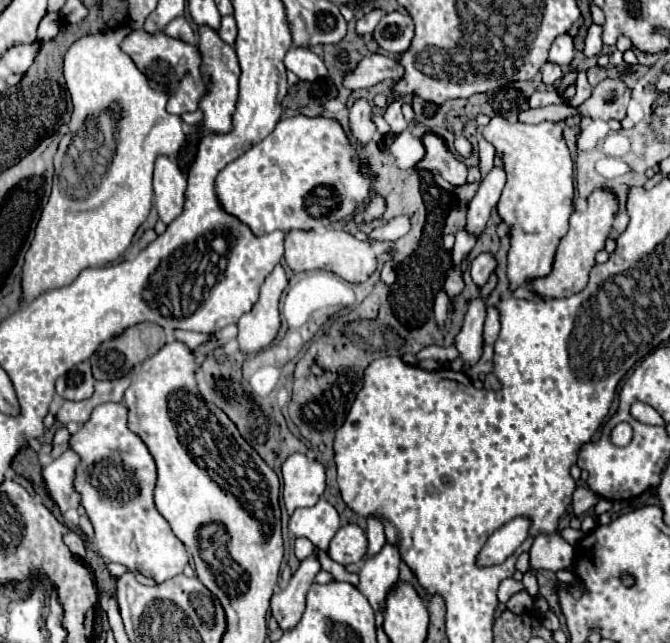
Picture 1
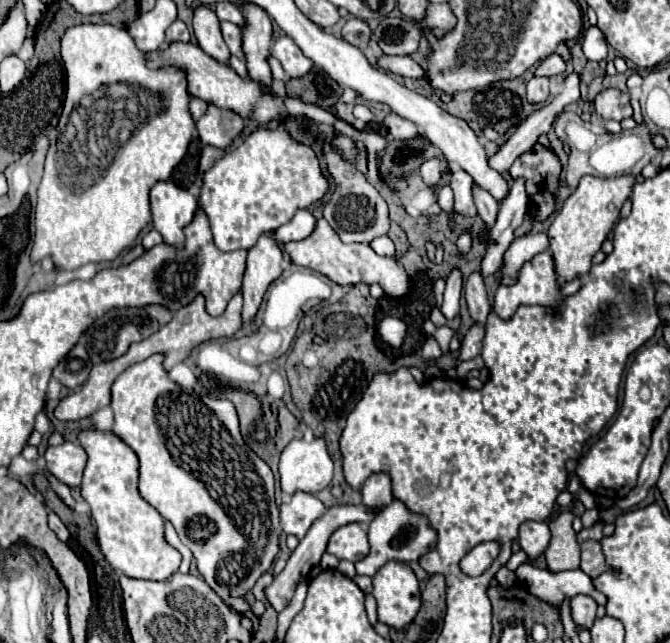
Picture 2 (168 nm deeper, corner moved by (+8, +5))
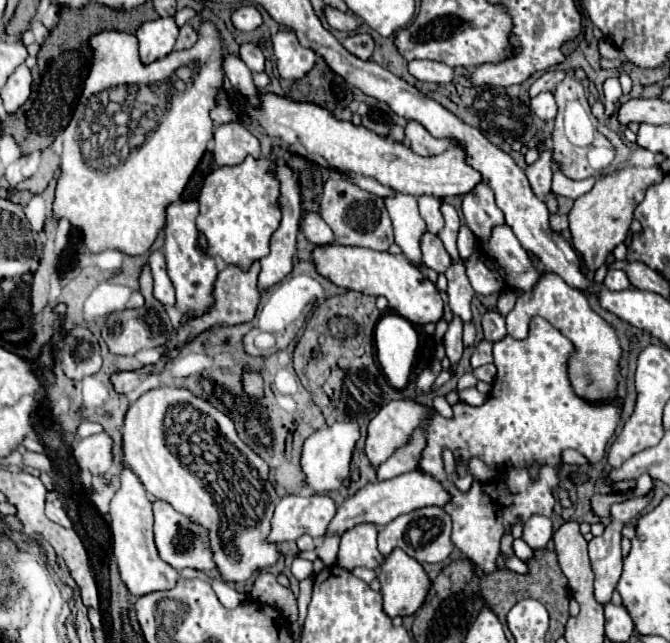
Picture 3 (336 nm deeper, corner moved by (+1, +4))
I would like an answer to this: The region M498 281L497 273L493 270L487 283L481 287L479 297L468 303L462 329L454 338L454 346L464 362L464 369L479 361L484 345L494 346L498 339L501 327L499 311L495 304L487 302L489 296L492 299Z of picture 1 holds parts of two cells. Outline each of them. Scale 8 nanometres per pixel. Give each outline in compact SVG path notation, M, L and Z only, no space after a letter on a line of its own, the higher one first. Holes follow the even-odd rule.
M495 270L491 272L491 276L488 277L487 283L481 287L481 293L476 299L472 299L468 303L467 314L462 325L462 329L459 330L457 336L454 338L454 346L460 354L461 360L464 362L464 369L473 366L483 351L483 329L484 321L487 315L488 306L492 299L495 289L497 288L497 282L499 281Z
M489 304L487 315L484 321L483 343L494 346L500 333L500 317L495 304Z

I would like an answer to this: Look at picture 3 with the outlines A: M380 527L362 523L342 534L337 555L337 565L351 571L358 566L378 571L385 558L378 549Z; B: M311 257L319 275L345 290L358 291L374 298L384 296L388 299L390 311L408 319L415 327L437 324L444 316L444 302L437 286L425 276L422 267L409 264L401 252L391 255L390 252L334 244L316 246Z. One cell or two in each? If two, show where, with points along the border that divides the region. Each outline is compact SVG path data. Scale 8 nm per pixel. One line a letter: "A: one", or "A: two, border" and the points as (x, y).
A: one
B: one

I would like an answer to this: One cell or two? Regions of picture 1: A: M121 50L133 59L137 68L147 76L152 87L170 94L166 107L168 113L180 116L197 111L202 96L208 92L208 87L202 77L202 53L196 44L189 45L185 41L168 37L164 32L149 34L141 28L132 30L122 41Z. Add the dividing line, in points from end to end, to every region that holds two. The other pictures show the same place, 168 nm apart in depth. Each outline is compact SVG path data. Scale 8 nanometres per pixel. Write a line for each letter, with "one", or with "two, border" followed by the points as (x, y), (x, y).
A: one

